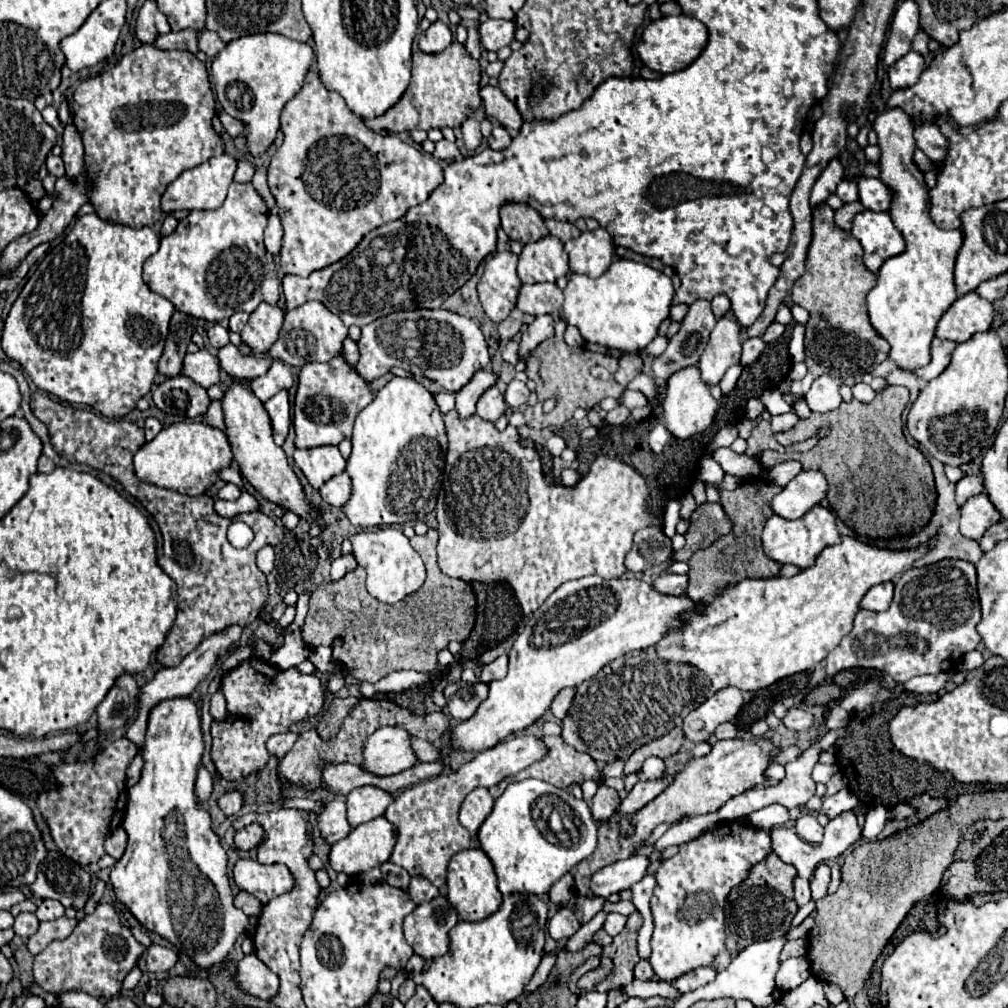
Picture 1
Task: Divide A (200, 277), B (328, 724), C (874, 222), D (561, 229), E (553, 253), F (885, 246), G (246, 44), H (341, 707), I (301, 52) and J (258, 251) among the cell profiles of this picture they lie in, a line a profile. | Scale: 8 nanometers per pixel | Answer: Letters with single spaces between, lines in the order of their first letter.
A J
B H
C F
D
E
G I

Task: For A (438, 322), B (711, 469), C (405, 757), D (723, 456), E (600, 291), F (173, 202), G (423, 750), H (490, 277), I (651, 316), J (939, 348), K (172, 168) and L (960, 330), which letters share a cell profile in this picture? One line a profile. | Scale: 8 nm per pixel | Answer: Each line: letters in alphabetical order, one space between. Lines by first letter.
A
B
C
D
E I
F
G
H
J
K
L

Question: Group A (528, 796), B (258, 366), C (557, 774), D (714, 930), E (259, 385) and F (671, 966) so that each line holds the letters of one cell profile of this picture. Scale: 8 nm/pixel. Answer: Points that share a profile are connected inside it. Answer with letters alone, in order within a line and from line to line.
A
B
C
D F
E

